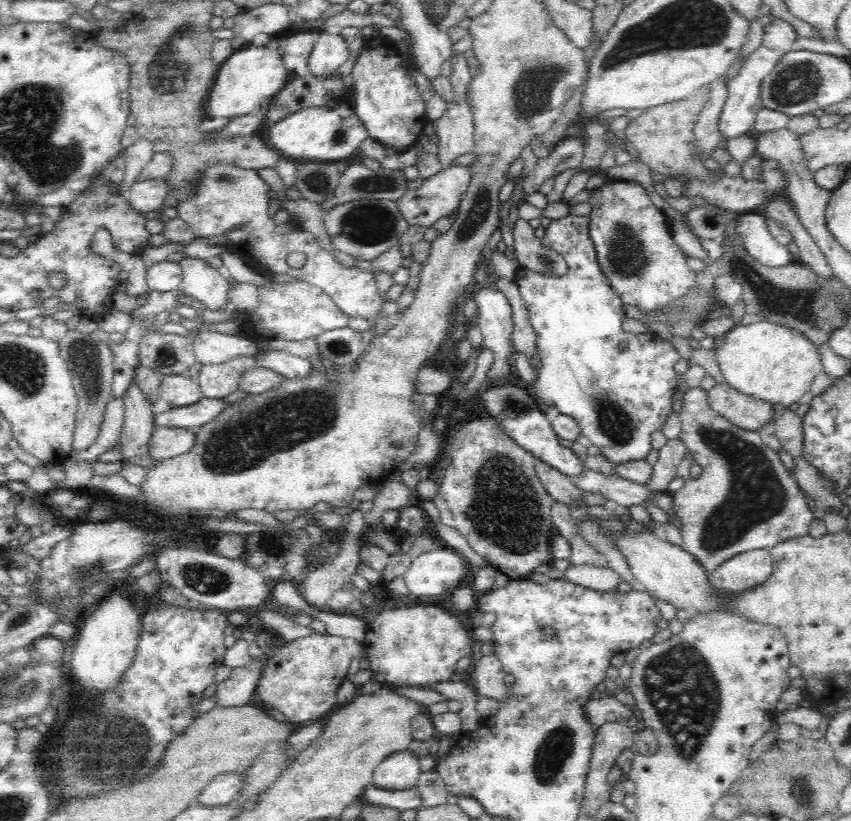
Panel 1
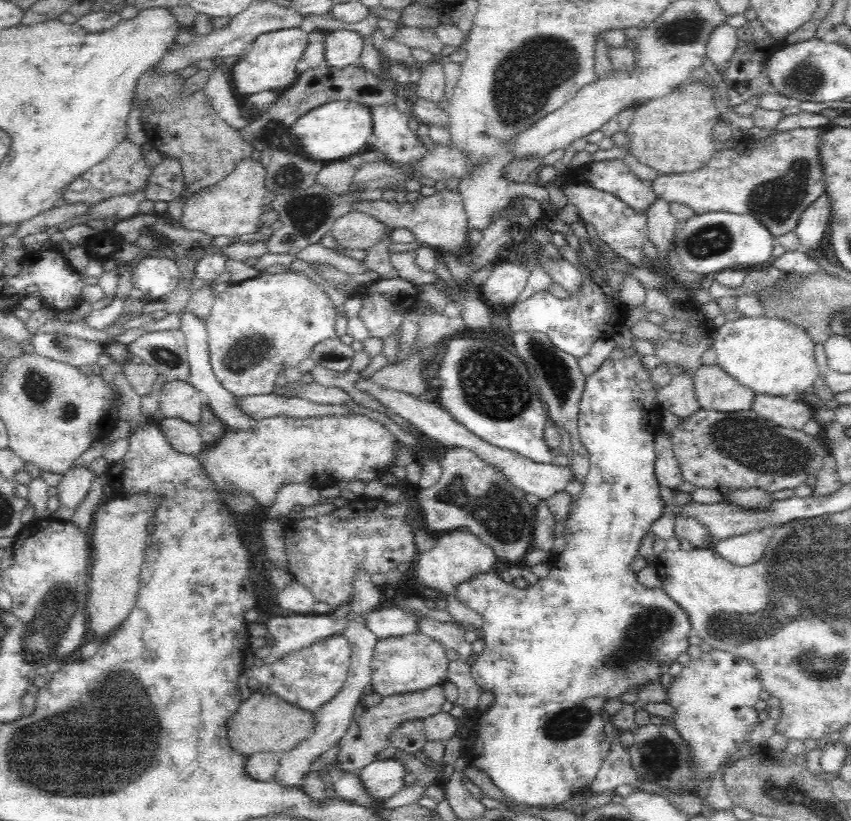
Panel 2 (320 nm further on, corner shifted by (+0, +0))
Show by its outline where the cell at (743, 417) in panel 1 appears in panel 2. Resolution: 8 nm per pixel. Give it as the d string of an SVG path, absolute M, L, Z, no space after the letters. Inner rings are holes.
M701 364L696 368L693 389L702 408L712 408L718 412L748 410L756 395L750 388L726 374L719 364Z

